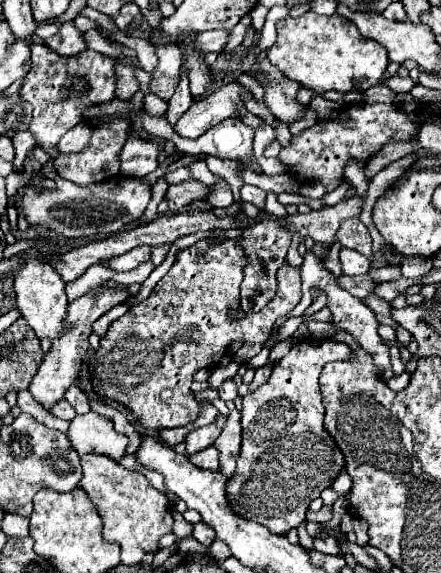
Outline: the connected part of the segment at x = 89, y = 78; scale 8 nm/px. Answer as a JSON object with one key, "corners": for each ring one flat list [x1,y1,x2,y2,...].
{"corners":[[31,44,31,70,25,76,25,84,19,94,21,100,33,106,33,120,29,132,35,138,35,146,49,154,49,160,55,160,57,144,61,136,81,122,81,114,99,102,109,102,115,98,115,76,113,76,113,58,103,56,95,50,73,56,71,60,61,60,55,52,49,52,43,44]]}

